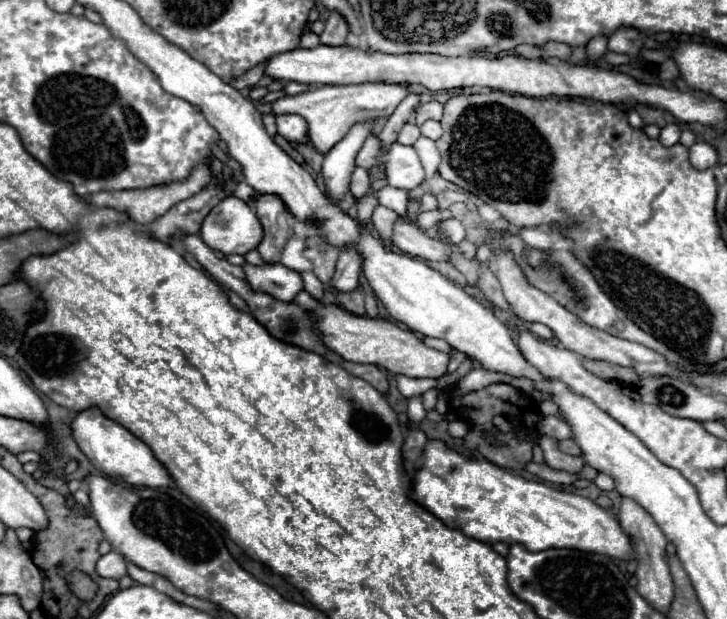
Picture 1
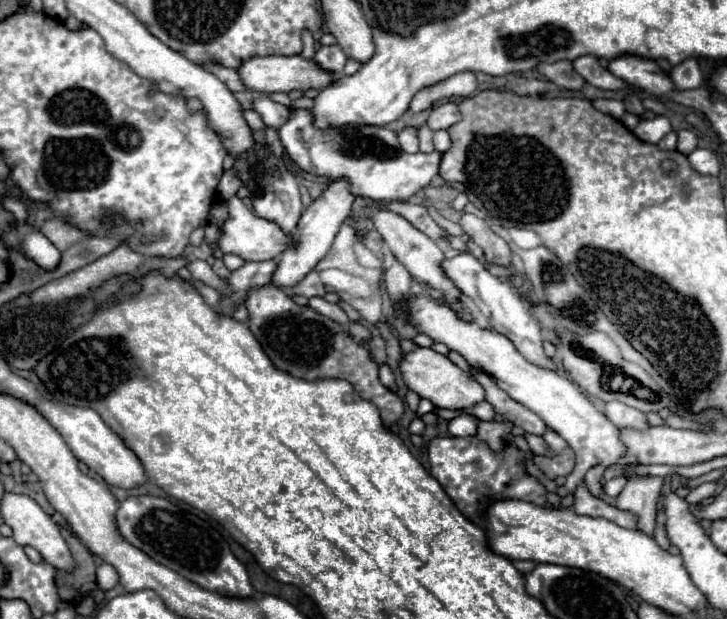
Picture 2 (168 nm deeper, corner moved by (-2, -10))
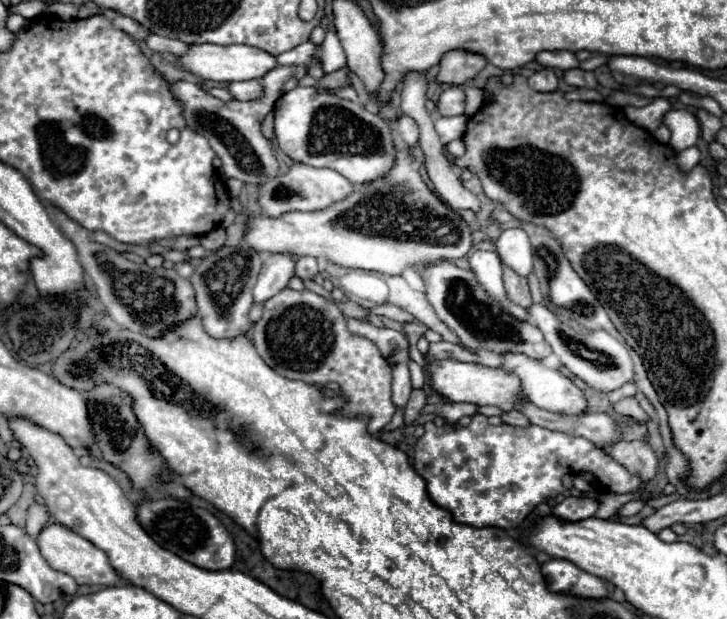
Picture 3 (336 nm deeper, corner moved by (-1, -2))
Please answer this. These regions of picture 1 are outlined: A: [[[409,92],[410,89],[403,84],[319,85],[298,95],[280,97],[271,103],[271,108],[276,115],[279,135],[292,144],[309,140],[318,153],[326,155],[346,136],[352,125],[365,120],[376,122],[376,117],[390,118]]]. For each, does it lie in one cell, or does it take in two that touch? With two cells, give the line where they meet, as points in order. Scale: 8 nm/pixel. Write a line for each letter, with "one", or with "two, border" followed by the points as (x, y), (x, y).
A: two, border (276, 115), (282, 113), (299, 114), (306, 122), (308, 139)

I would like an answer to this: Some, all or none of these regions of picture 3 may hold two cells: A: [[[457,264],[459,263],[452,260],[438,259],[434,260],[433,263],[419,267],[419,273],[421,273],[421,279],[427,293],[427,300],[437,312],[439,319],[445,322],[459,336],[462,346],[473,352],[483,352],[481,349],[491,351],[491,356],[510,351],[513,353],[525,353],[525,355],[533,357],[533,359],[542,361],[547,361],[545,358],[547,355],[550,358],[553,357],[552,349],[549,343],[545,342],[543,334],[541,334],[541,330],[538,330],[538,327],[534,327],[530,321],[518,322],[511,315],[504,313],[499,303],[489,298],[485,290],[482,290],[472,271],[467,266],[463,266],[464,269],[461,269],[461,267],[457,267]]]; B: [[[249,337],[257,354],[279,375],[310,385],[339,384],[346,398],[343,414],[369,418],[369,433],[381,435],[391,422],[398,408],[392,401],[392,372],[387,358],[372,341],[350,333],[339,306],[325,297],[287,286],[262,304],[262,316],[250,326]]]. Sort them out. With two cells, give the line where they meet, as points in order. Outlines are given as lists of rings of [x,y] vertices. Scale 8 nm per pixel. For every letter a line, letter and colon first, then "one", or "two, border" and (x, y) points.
A: one
B: one

